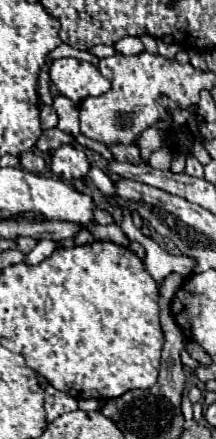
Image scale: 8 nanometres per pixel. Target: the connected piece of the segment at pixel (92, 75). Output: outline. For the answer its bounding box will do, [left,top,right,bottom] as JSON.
[50,58,110,102]

